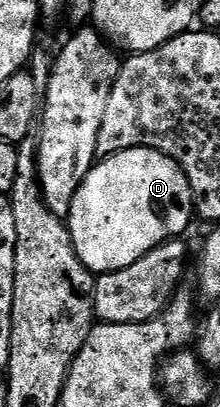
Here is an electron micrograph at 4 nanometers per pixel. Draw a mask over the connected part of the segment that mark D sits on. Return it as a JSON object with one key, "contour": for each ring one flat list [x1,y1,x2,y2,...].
{"contour":[[124,148,114,156,99,159,86,175,70,207,68,227,76,254,84,266,95,274,101,274,132,266,132,262,148,254,157,244,181,237,182,231,190,224,190,216,194,215,194,195,184,170,177,162,155,148]]}

